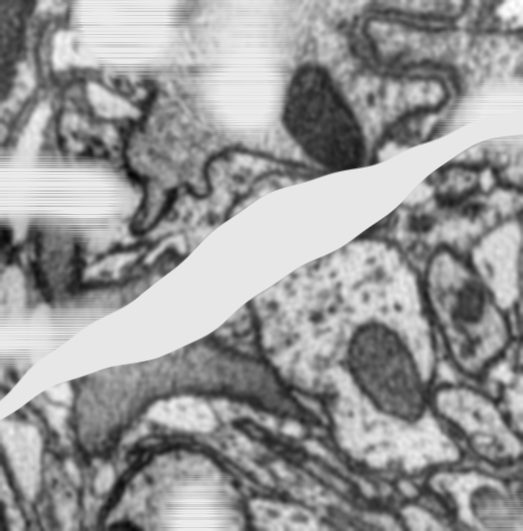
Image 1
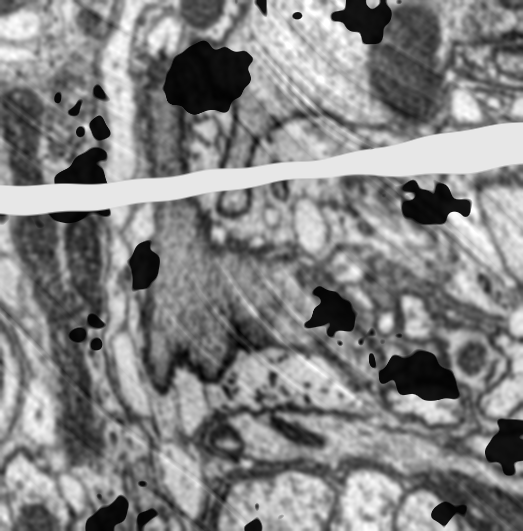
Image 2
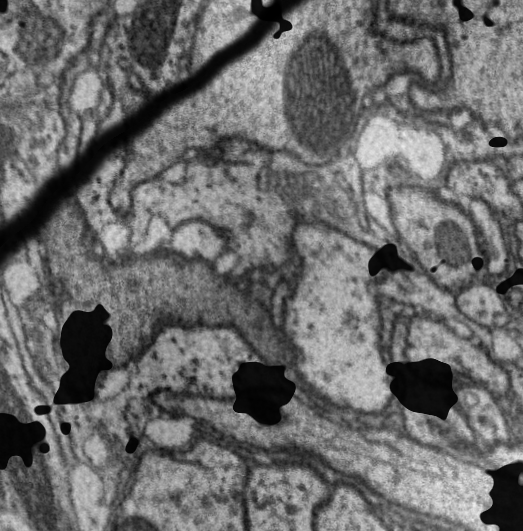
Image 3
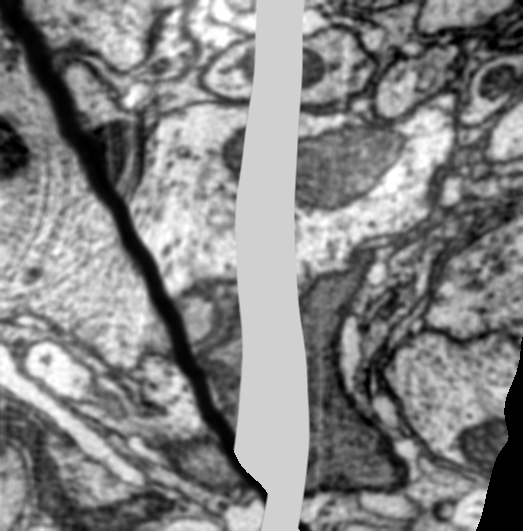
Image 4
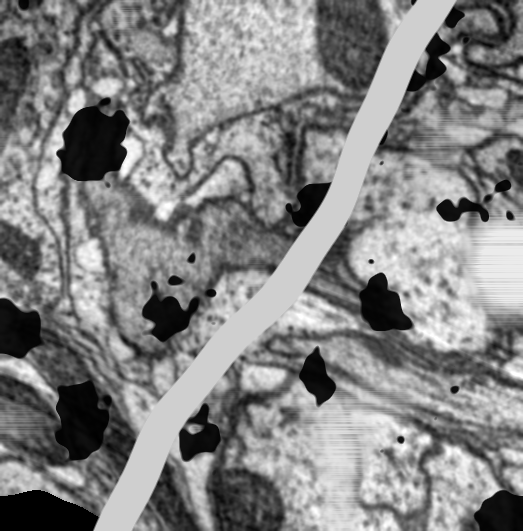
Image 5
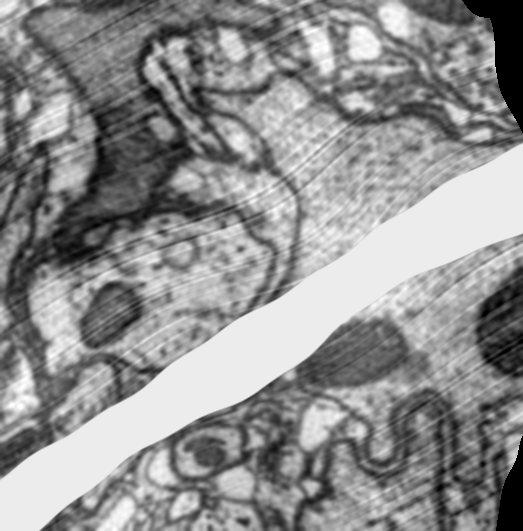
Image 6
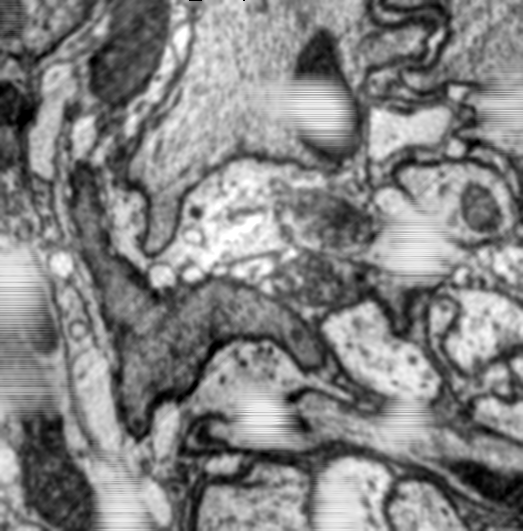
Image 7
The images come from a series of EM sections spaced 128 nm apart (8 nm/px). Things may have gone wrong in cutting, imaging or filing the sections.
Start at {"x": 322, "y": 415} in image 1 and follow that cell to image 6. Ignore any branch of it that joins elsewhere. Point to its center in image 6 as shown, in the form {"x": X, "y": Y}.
{"x": 93, "y": 237}

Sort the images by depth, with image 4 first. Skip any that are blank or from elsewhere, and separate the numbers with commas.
4, 1, 6, 5, 3, 7, 2

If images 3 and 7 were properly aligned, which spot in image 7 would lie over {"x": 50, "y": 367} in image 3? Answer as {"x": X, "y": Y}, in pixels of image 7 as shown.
{"x": 111, "y": 443}

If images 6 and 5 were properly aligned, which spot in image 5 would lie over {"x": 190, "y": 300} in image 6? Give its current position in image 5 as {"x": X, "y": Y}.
{"x": 399, "y": 196}

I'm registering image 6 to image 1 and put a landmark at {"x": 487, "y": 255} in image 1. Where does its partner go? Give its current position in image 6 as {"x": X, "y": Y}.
{"x": 234, "y": 473}

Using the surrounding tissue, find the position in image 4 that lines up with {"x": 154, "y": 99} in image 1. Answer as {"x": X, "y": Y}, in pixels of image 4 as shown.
{"x": 35, "y": 307}

